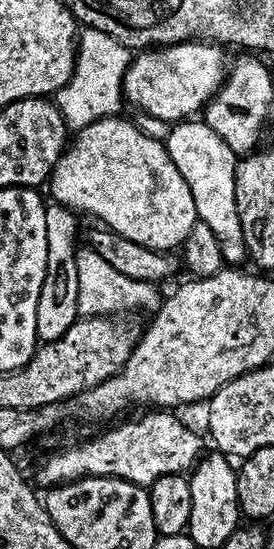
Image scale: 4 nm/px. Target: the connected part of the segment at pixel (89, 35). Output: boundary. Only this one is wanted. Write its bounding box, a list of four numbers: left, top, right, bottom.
[55,27,130,130]

